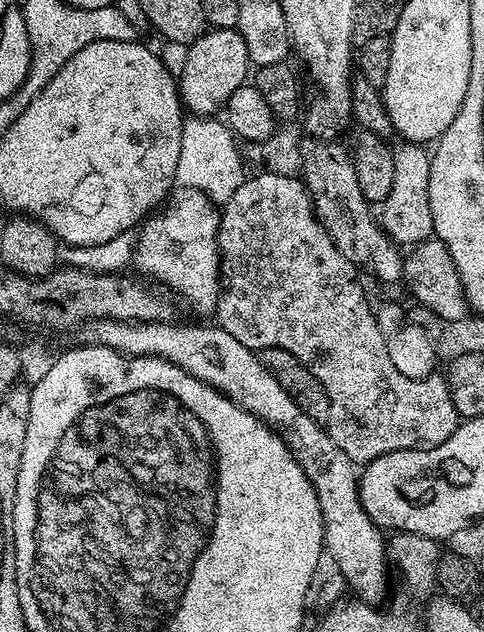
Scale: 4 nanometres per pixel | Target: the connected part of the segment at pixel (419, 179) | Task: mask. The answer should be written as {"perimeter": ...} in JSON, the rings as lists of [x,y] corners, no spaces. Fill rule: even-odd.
{"perimeter":[[[401,140],[392,145],[394,155],[394,183],[390,186],[390,195],[382,202],[378,209],[380,228],[387,233],[391,241],[400,247],[411,247],[429,240],[433,236],[434,219],[430,215],[430,167],[432,159],[423,144],[415,141]]]}

